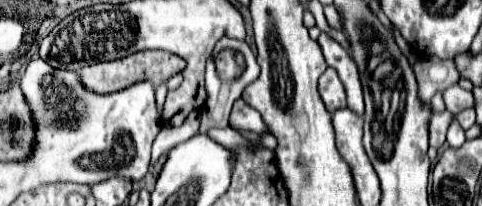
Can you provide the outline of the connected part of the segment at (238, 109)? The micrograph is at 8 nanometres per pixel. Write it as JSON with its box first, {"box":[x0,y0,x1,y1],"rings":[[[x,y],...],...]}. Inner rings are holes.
{"box":[229,99,267,133],"rings":[[[237,99],[229,117],[229,127],[237,129],[237,131],[255,131],[255,133],[263,133],[267,131],[261,115],[257,115],[257,111],[253,107],[249,107],[243,99]]]}

